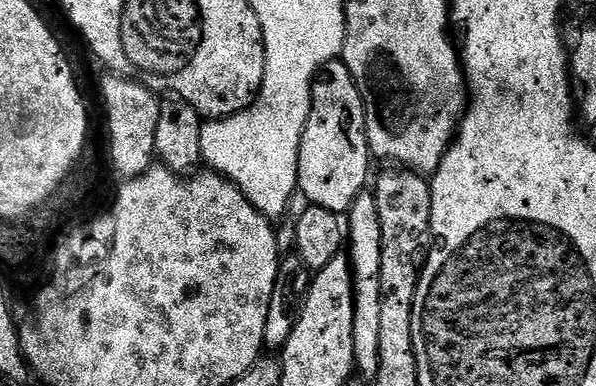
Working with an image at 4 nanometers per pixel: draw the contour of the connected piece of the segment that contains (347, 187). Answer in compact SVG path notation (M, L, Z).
M326 62L311 86L311 111L299 149L298 193L304 194L312 206L346 215L357 196L364 193L371 162L373 155L367 143L367 113L361 92L344 62Z

